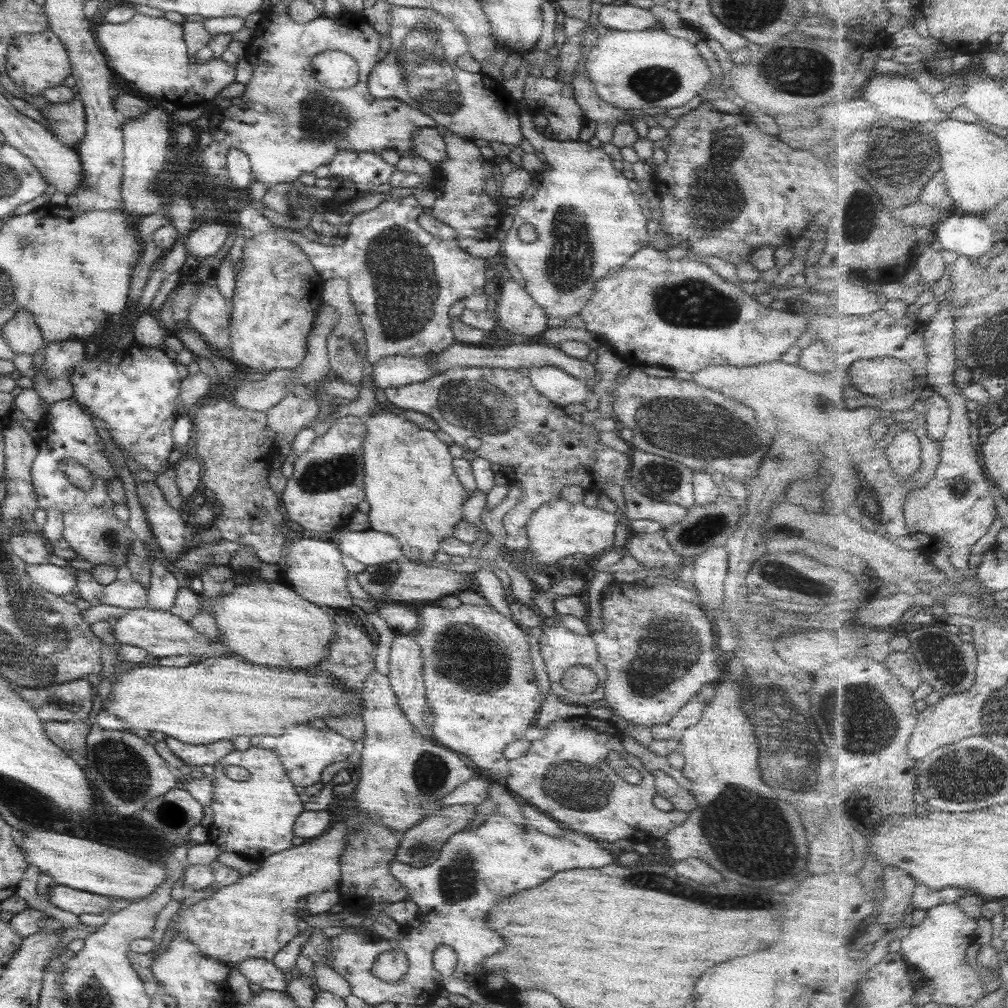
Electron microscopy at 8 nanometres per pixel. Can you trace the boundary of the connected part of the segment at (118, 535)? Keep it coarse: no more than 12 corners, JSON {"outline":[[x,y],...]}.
{"outline":[[111,508],[68,510],[62,539],[76,558],[118,570],[132,531]]}

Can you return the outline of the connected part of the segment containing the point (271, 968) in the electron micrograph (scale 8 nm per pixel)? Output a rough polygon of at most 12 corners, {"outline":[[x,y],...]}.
{"outline":[[248,958],[239,972],[261,989],[286,990],[285,974],[271,961]]}

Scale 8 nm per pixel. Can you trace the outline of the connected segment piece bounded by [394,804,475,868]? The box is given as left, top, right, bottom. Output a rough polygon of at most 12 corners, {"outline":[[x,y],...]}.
{"outline":[[474,805],[441,807],[408,828],[394,860],[423,868],[452,834],[475,823]]}

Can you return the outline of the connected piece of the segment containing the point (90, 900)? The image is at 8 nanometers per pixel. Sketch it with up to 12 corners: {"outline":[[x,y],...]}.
{"outline":[[57,884],[46,895],[59,910],[106,915],[107,897]]}

